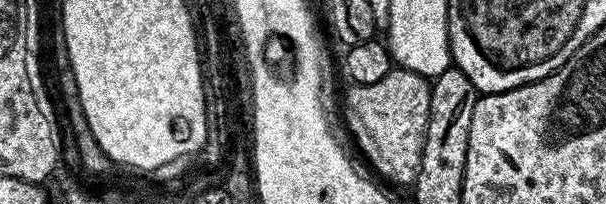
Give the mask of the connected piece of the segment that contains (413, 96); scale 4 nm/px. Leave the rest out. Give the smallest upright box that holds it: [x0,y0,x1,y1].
[346,66,430,186]

